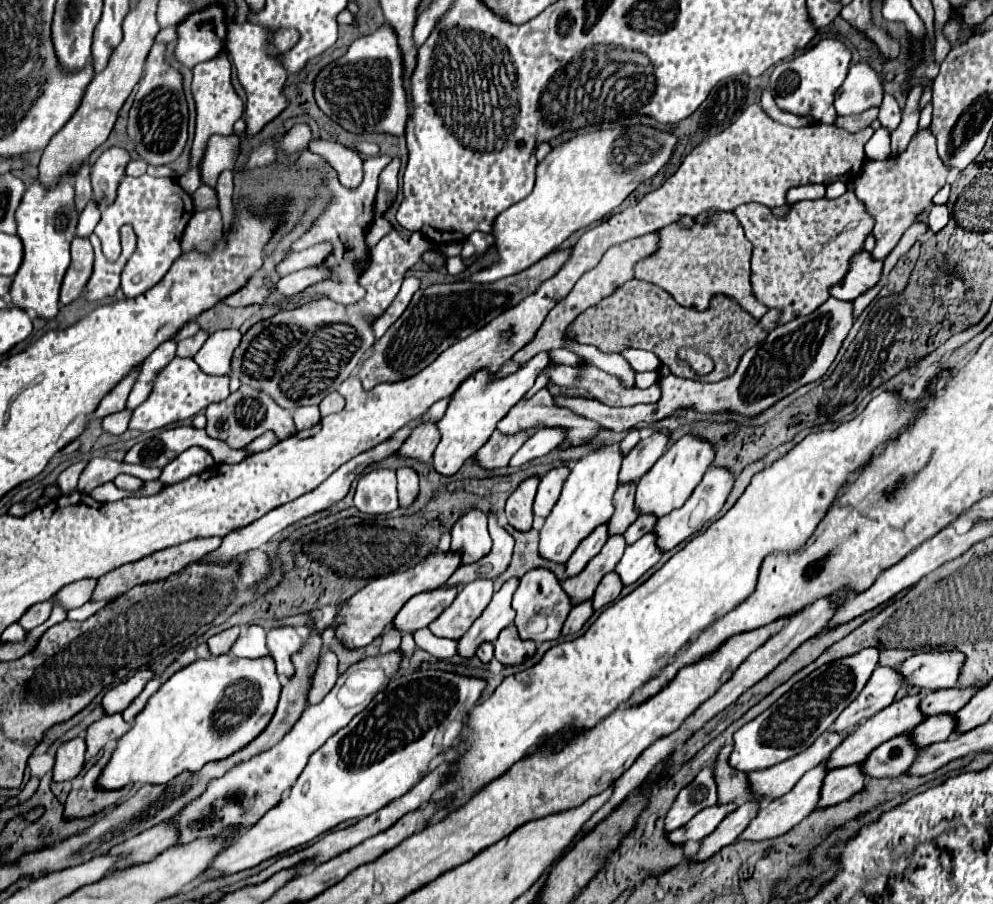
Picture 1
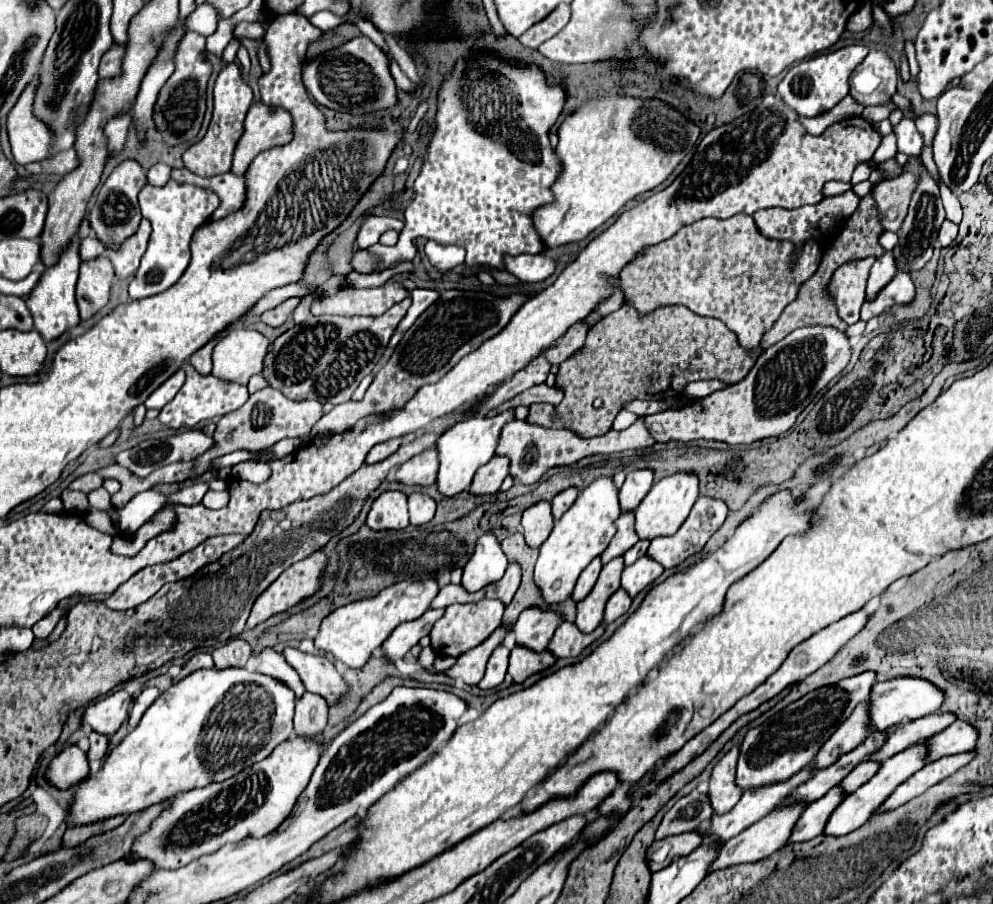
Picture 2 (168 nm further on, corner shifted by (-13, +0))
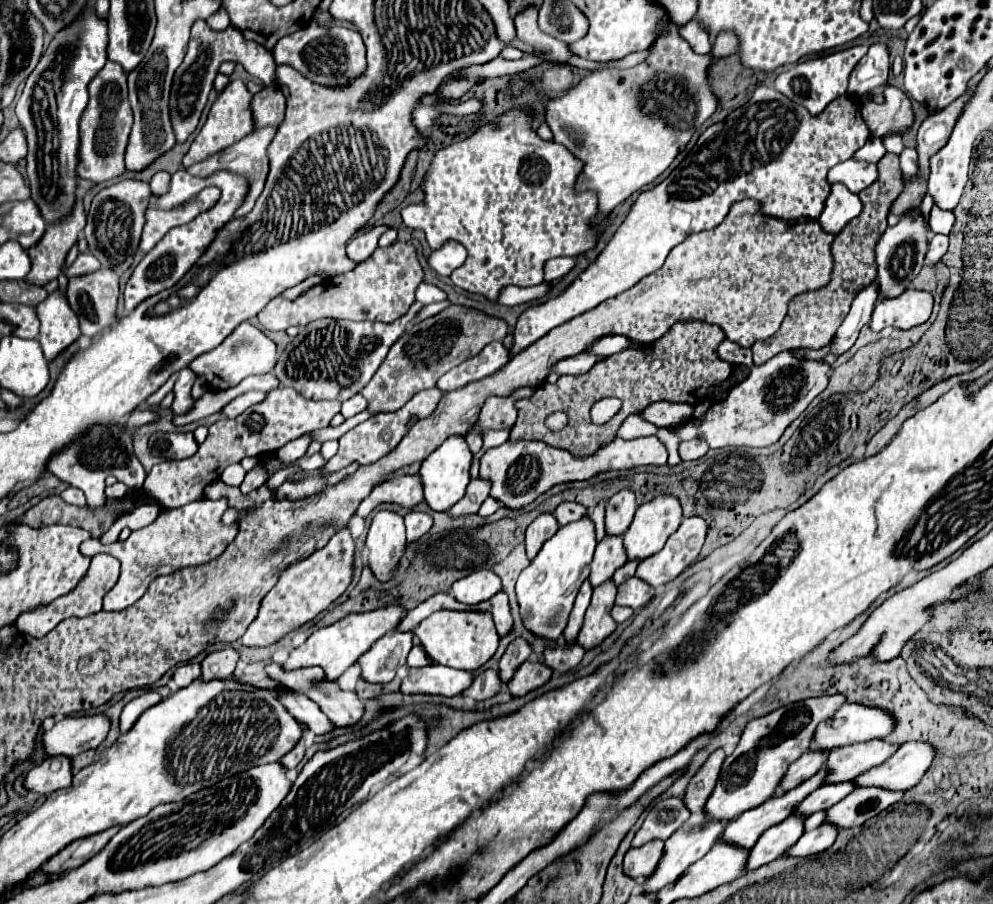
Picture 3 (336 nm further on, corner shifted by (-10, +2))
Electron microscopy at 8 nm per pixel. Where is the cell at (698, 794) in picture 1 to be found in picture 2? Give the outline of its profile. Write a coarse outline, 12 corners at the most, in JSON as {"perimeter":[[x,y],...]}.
{"perimeter":[[697,791],[675,801],[655,839],[697,829],[713,815]]}

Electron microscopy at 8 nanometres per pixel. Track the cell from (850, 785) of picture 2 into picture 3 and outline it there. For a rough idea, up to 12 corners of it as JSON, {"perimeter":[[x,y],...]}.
{"perimeter":[[854,781],[822,785],[798,805],[812,815],[854,791]]}

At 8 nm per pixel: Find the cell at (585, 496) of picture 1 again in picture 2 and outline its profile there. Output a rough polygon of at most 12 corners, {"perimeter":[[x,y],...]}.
{"perimeter":[[611,477],[593,481],[539,547],[549,607],[571,597],[621,515]]}

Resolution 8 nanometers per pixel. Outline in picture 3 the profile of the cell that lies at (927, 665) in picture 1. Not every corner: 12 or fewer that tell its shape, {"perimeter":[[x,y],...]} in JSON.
{"perimeter":[[844,703],[818,725],[812,747],[886,737],[896,719],[882,707]]}

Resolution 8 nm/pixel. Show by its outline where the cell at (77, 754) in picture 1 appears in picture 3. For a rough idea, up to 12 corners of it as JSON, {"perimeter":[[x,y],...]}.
{"perimeter":[[44,759],[26,775],[26,789],[52,793],[72,783],[72,761]]}

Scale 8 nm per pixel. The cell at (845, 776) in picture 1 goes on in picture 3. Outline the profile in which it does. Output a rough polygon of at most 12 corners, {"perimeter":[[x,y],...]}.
{"perimeter":[[806,815],[762,833],[748,871],[784,855],[804,833]]}

